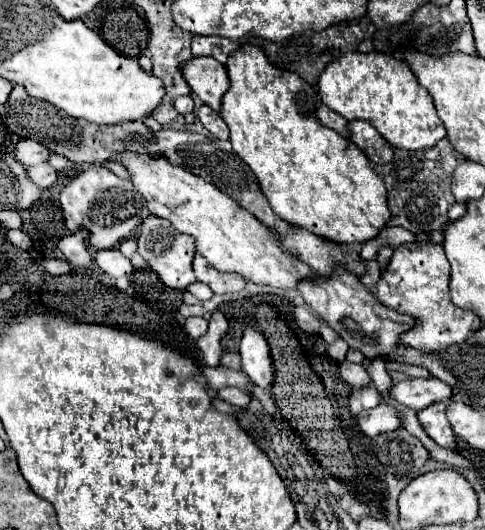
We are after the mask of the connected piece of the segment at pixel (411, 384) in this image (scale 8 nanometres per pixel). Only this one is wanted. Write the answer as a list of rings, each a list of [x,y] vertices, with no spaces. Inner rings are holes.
[[[407,378],[401,380],[399,384],[391,386],[389,398],[413,408],[413,410],[423,410],[431,402],[437,400],[449,400],[453,396],[453,390],[449,384],[441,382],[439,378]]]

